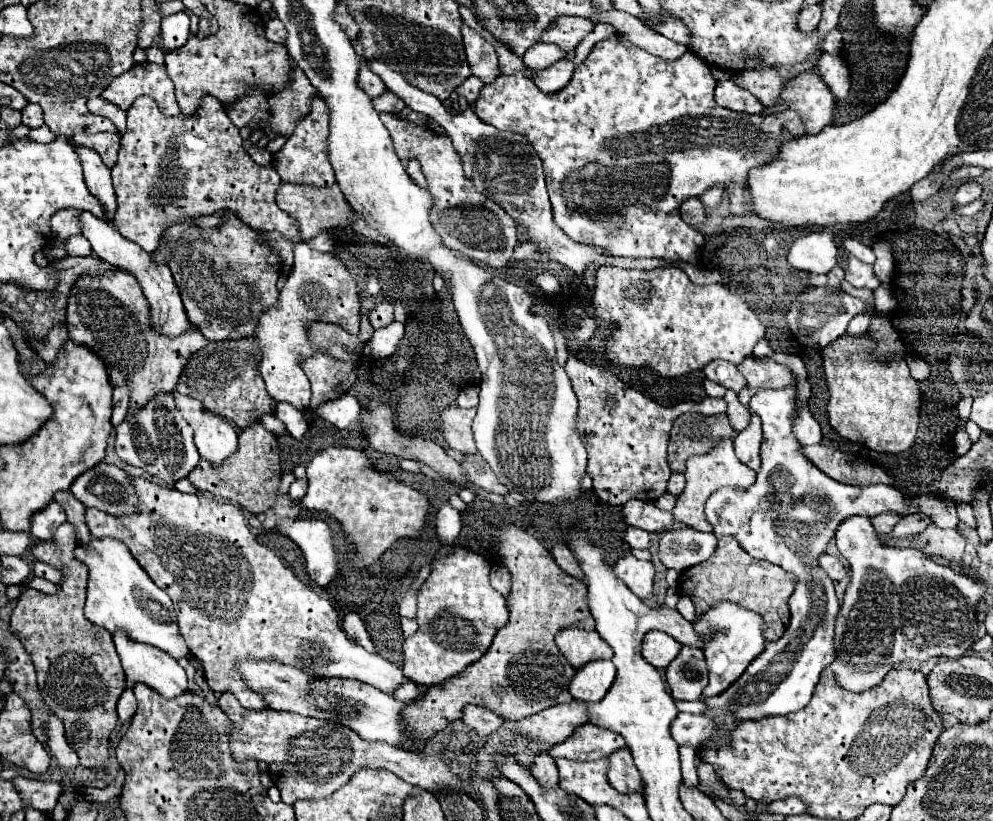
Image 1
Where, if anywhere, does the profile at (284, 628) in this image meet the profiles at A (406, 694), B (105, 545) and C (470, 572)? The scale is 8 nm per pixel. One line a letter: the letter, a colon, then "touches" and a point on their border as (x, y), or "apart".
A: touches (398, 686)
B: touches (154, 583)
C: touches (404, 674)

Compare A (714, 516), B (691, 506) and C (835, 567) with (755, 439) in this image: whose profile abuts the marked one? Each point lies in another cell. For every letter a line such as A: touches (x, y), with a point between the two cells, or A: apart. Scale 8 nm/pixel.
A: touches (760, 444)
B: touches (739, 459)
C: apart

